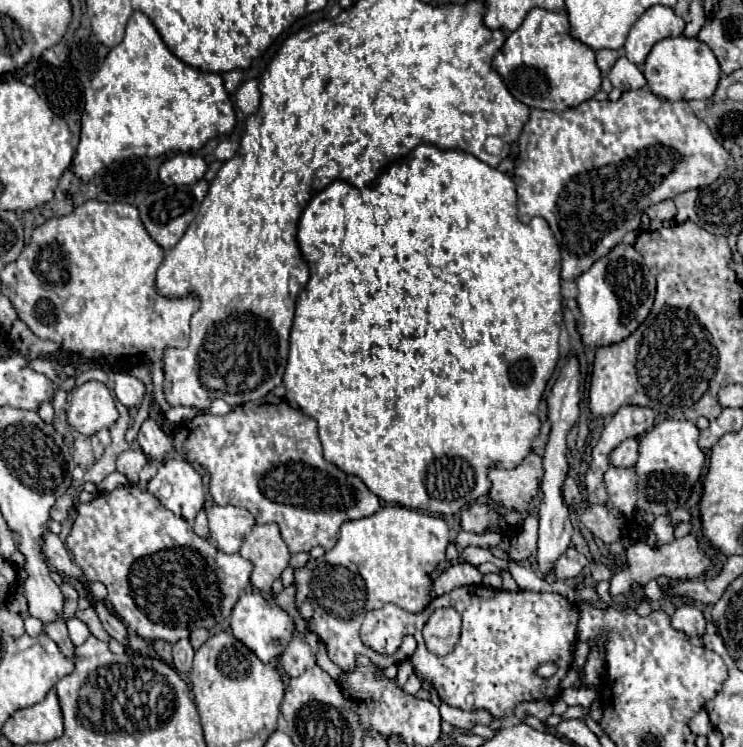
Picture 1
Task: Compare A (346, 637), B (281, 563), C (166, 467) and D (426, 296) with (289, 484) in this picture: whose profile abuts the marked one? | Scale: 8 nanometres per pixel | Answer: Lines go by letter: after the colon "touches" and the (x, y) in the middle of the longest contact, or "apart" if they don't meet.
A: touches (352, 519)
B: touches (280, 533)
C: touches (187, 460)
D: touches (323, 453)

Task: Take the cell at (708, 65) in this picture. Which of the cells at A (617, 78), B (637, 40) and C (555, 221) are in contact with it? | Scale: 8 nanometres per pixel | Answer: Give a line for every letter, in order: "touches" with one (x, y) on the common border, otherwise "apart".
A: touches (644, 75)
B: touches (655, 43)
C: touches (664, 97)

